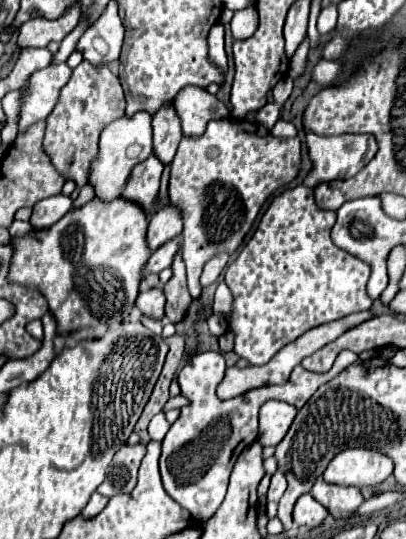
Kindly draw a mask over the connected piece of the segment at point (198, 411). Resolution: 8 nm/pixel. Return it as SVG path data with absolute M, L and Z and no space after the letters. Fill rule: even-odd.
M207 351L197 353L181 371L179 386L181 395L189 397L189 404L181 409L179 419L171 425L163 439L163 451L159 459L163 487L171 499L175 499L183 509L187 509L195 519L207 521L215 515L225 499L231 469L239 453L257 439L259 432L259 410L269 399L285 401L297 409L303 407L317 391L319 385L337 377L345 367L355 363L359 357L353 351L341 351L335 365L327 373L313 373L297 365L285 385L265 385L251 389L243 395L223 400L217 397L217 385L225 375L225 359L221 353Z

